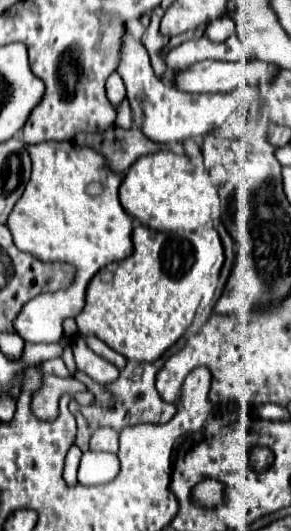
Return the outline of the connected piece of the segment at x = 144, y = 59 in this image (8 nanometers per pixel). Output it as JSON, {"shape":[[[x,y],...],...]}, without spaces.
{"shape":[[[129,32],[123,38],[121,64],[117,72],[127,88],[127,100],[133,112],[133,122],[141,128],[141,132],[149,140],[159,144],[173,144],[173,142],[183,142],[187,138],[205,136],[215,128],[219,128],[237,108],[235,100],[231,100],[229,94],[187,94],[159,80],[153,74],[147,50]]]}

